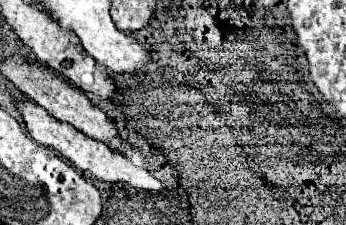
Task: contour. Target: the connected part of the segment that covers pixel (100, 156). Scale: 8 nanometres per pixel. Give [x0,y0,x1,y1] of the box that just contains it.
[17,101,163,193]

